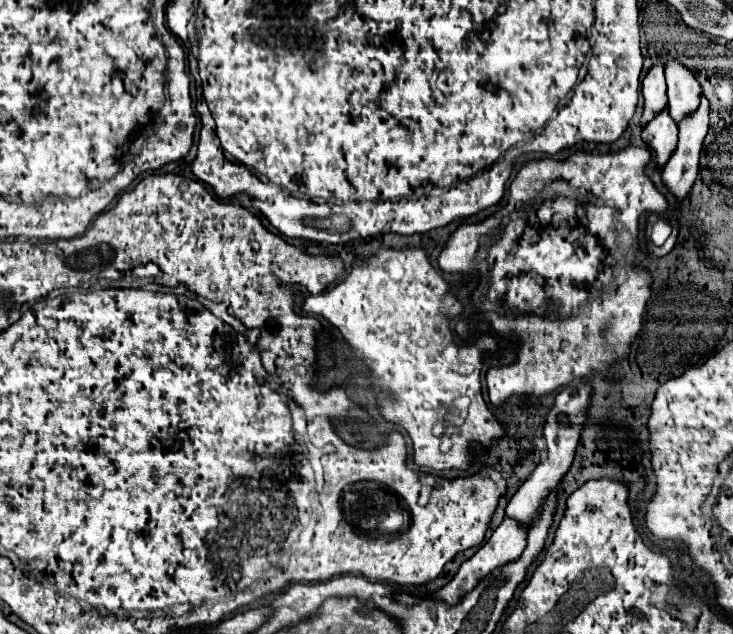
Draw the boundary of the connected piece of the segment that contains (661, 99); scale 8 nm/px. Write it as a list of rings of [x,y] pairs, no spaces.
[[[657,58],[643,78],[643,98],[645,98],[645,112],[641,118],[641,126],[645,126],[659,110],[667,106],[667,86],[663,76],[663,58]]]

